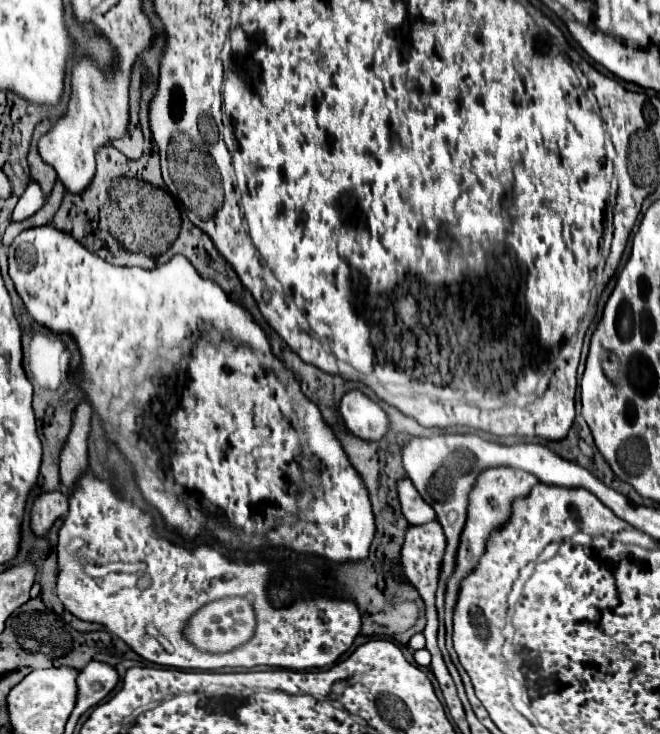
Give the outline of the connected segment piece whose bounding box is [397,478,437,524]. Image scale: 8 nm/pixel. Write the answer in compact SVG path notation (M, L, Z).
M409 478L401 480L401 484L397 484L397 496L399 496L401 512L403 512L405 520L409 520L409 524L425 524L425 522L437 520L433 508L417 494L417 490L409 482Z

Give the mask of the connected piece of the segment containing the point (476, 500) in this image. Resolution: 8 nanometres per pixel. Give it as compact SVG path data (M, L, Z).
M505 466L485 468L485 472L481 472L481 476L477 476L477 484L473 484L473 488L469 492L469 512L467 512L465 528L461 530L461 546L457 550L457 568L455 568L455 572L461 576L461 580L473 570L473 566L477 564L481 554L485 552L485 540L487 540L489 532L495 526L509 520L511 502L517 496L527 496L529 490L537 482L539 480L533 474L529 474L525 470L517 470L517 468L505 468Z

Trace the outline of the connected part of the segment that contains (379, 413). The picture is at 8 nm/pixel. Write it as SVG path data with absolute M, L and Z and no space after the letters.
M347 392L339 404L339 414L351 434L361 440L381 440L387 432L387 414L363 392Z

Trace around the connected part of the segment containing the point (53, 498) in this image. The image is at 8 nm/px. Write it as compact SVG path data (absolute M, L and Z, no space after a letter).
M45 492L33 500L31 506L31 532L39 538L47 534L53 522L67 514L67 494Z

